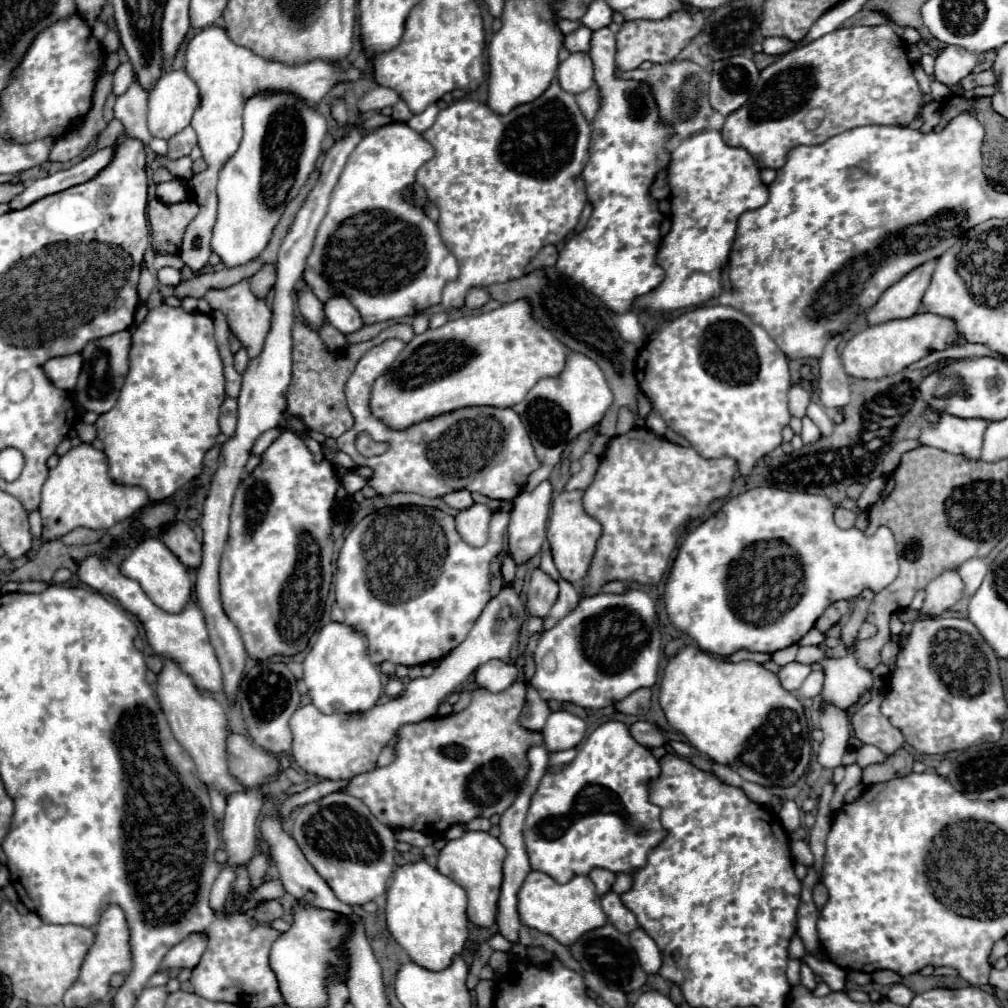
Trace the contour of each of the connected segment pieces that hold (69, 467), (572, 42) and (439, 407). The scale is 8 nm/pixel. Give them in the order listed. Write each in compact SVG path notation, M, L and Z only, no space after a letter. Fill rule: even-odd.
M80 444L76 448L70 448L56 464L56 468L50 470L48 480L42 486L42 500L40 500L40 516L42 516L42 538L44 540L58 540L64 534L72 532L72 528L92 528L92 530L106 530L114 526L116 522L122 522L130 516L134 516L138 510L142 510L148 504L148 494L140 486L122 486L114 482L108 474L108 460L102 450L96 450L92 444Z
M580 26L572 34L566 34L564 36L564 48L568 52L588 52L588 48L590 48L590 30Z
M516 300L510 304L502 304L496 310L484 314L460 316L456 320L446 322L440 328L428 328L426 332L414 336L406 348L400 352L396 362L390 366L386 374L382 374L372 390L372 412L388 426L402 430L422 420L434 418L438 414L446 414L464 406L498 406L508 408L520 404L524 396L534 388L534 384L542 378L558 376L564 370L568 348L548 328L538 324L532 316L532 306L528 300Z

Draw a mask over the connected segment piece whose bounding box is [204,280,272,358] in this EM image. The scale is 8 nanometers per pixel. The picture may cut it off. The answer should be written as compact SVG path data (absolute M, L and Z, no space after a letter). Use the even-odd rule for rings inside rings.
M240 280L238 284L230 286L230 288L224 288L224 290L208 290L206 296L204 296L204 300L206 300L214 310L224 312L232 334L242 342L244 348L248 348L250 358L258 356L260 350L262 350L264 338L266 338L266 334L268 334L268 330L270 330L272 310L266 306L264 300L260 300L258 296L252 294L248 280Z

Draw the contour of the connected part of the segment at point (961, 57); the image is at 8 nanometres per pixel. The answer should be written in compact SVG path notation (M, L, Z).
M946 46L936 56L934 78L946 86L958 84L976 66L976 56L960 46Z

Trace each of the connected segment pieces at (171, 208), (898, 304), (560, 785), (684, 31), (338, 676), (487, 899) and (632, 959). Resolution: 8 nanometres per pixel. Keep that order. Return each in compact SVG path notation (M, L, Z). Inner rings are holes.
M154 198L148 202L148 220L150 220L150 234L152 234L152 248L156 254L166 254L166 246L180 244L180 226L190 222L190 216L198 214L198 204L190 198L164 204L162 200Z
M936 260L922 264L908 272L902 280L898 280L892 288L888 288L880 300L868 310L868 324L882 324L896 318L914 316L922 304L922 296L930 284L932 272L936 268Z
M606 722L598 726L580 746L576 758L564 768L548 768L530 802L526 816L524 838L532 870L552 876L566 884L570 874L588 874L592 868L606 868L610 872L632 872L646 864L650 848L658 846L666 830L660 824L660 808L648 800L648 780L658 778L660 764L648 748L636 744L630 730L622 722Z
M680 10L664 20L628 20L620 26L616 34L618 42L618 52L616 52L616 66L618 70L632 70L638 68L642 62L650 60L654 64L664 64L672 62L680 50L704 28L704 14L702 12L692 12L692 10Z
M326 622L320 628L316 644L302 660L308 694L320 712L364 712L378 702L382 692L382 678L378 666L372 664L366 652L368 640L360 630L342 622Z
M466 830L460 838L448 840L438 854L438 870L460 884L468 894L466 914L476 926L492 926L496 916L496 900L500 896L502 884L502 862L506 858L506 848L498 838L488 832L470 832Z
M604 924L604 926L596 928L596 930L592 930L592 932L586 932L568 950L570 950L572 958L580 962L582 970L598 974L600 980L606 982L610 988L620 988L622 992L632 992L632 990L642 988L646 978L648 978L648 974L640 968L638 956L630 946L628 936L618 932L612 924Z

